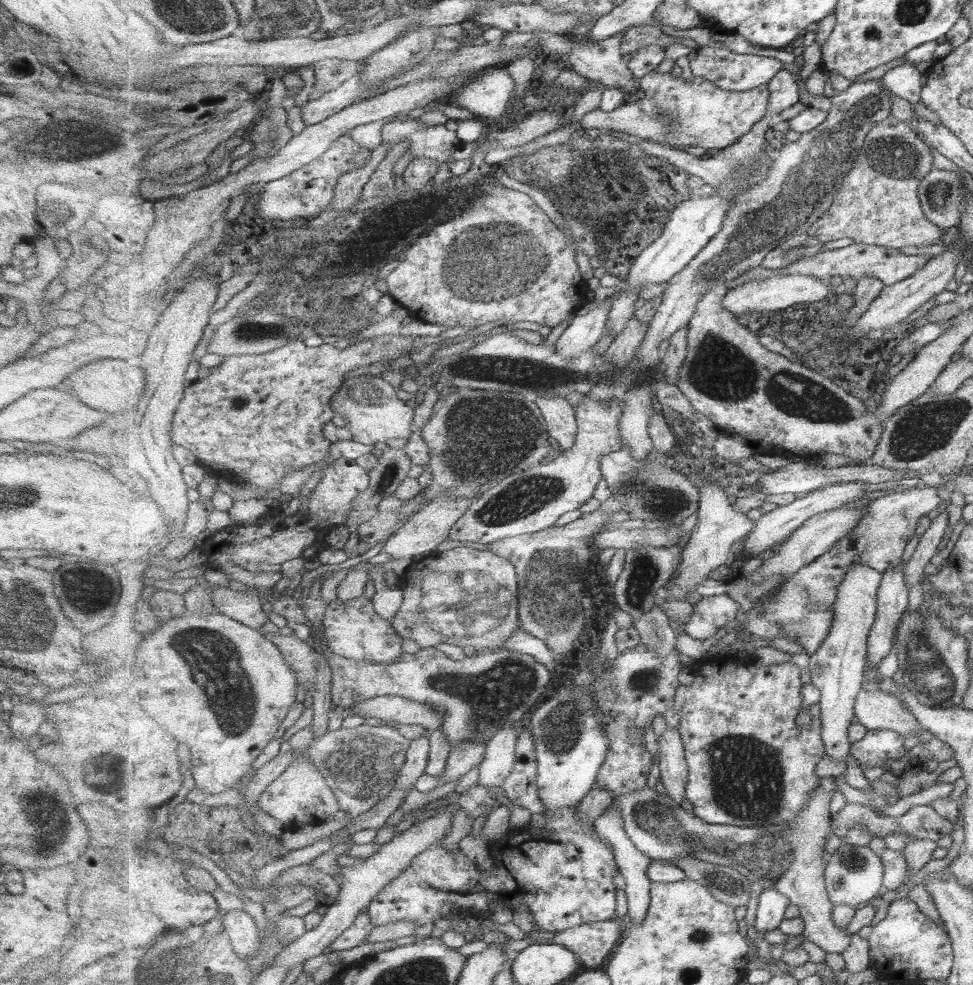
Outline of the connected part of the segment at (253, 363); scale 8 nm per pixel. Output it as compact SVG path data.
M380 335L341 349L333 346L333 338L315 347L307 346L304 338L297 338L267 354L225 357L207 377L187 384L184 396L173 416L171 438L176 439L179 446L188 448L198 459L198 463L203 461L218 464L218 470L227 470L239 477L237 484L248 488L235 496L235 501L257 499L261 492L276 496L279 494L277 483L285 474L315 464L323 460L323 456L329 452L331 442L325 438L323 428L335 416L332 398L342 387L345 372L383 360L393 361L404 352L411 351L415 340L417 337L413 335Z

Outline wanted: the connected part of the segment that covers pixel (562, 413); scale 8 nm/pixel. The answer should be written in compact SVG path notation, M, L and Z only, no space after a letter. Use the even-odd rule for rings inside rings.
M557 395L534 399L544 413L550 436L556 439L560 448L569 450L575 444L579 430L576 411L569 397Z

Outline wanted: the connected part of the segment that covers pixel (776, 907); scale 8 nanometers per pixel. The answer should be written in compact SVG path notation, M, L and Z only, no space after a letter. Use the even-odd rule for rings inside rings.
M775 888L759 891L758 908L755 919L755 927L759 935L769 930L779 928L785 920L785 912L791 901L786 894Z

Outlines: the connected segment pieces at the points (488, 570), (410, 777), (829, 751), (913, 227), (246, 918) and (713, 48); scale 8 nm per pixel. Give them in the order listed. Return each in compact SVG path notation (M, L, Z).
M461 547L415 559L401 575L398 586L404 592L404 603L391 622L402 638L415 640L422 648L447 643L463 648L472 646L478 653L486 653L505 647L509 638L522 628L516 567L488 550Z
M429 732L412 740L406 754L406 762L402 767L394 788L403 789L409 787L409 785L414 785L423 774L426 774L430 750L431 741Z
M856 562L855 566L841 581L840 592L837 593L835 618L825 644L817 653L809 656L807 666L812 682L822 692L819 702L822 708L823 737L825 741L825 757L833 757L835 761L845 760L852 754L849 742L849 727L856 716L857 695L865 684L865 669L868 668L868 639L876 622L878 597L884 574L865 564Z
M895 116L875 123L843 184L823 216L807 233L826 242L851 238L855 243L905 248L941 244L945 234L924 213L920 186L934 169L933 152L913 128Z
M243 909L226 911L221 928L228 931L229 938L233 938L234 949L240 957L249 958L257 952L260 940L258 925Z
M708 45L699 50L691 51L687 56L694 77L703 76L715 87L730 92L748 92L769 85L779 72L783 71L785 64L777 58L767 58L759 54L735 54L729 48L720 45Z

